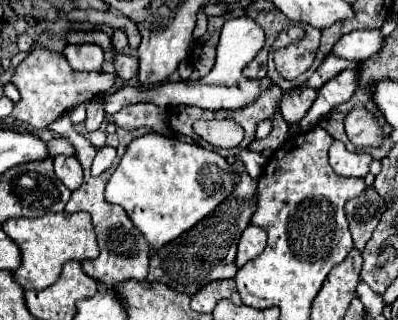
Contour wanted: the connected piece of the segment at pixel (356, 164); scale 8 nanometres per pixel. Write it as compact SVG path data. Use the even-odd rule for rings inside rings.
M334 141L330 147L330 165L342 177L364 177L370 163L370 153L350 153L342 141Z

